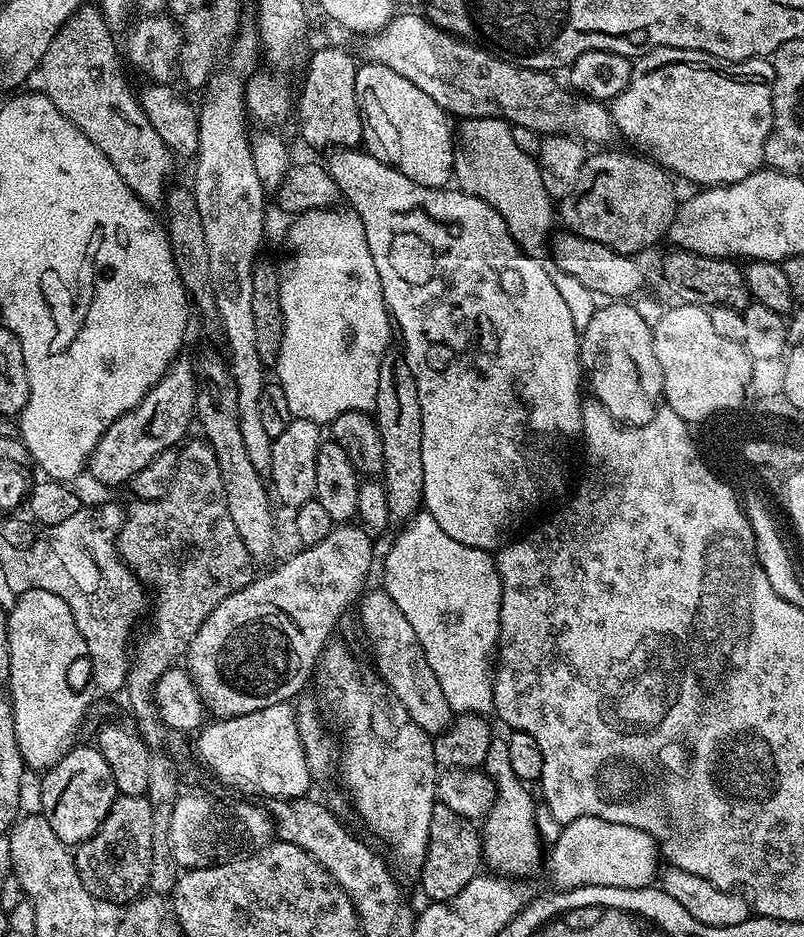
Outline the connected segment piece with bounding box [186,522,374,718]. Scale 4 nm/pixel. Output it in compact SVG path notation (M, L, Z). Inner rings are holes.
M337 523L322 542L301 547L301 552L294 553L285 564L265 576L257 575L242 590L222 598L210 610L210 618L202 622L189 644L186 667L205 709L213 717L254 714L254 710L266 710L266 706L295 701L305 691L304 683L309 683L321 652L333 639L332 631L344 607L352 599L353 603L365 587L364 579L372 568L372 544L373 537L359 523Z

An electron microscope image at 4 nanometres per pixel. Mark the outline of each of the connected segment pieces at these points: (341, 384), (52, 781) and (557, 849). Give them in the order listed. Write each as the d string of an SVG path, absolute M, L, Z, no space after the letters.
M311 210L301 212L295 217L292 229L288 232L288 240L292 243L292 261L288 269L283 269L280 277L281 312L284 319L284 333L280 353L274 365L275 379L286 394L286 403L290 406L290 414L297 420L313 420L321 426L331 425L334 418L347 412L371 413L376 406L378 394L378 366L382 366L382 358L390 350L388 342L394 338L394 324L390 319L388 307L384 305L384 291L378 278L378 266L370 254L370 246L366 242L366 230L362 226L358 213L351 210Z
M69 747L63 756L47 772L43 773L40 784L39 811L50 822L50 830L58 834L58 838L69 846L79 846L82 841L89 840L102 826L106 814L110 814L110 806L118 795L114 786L114 774L110 774L110 766L106 766L106 758L102 758L100 749Z
M583 816L574 818L574 822L563 825L561 836L551 845L552 853L547 853L546 868L552 875L557 889L581 888L582 886L614 886L615 888L646 888L661 871L662 857L660 845L650 834L638 830L634 826L622 826L618 822L606 822L606 818Z

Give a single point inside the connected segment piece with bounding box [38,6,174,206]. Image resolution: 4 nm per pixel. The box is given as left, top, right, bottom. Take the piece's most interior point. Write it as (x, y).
(80, 73)

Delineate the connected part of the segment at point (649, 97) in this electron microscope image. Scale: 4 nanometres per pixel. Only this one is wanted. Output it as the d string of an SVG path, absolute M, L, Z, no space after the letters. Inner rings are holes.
M654 48L651 52L644 53L633 63L632 77L626 86L614 99L610 101L612 123L616 125L616 131L622 137L625 136L632 144L637 144L651 159L655 160L661 168L667 170L673 177L685 176L692 186L715 186L718 184L733 184L742 182L750 174L760 171L764 164L764 147L768 136L772 132L772 79L774 70L772 61L768 58L757 58L755 60L742 60L729 62L719 60L705 52L698 50L686 50L685 48Z

